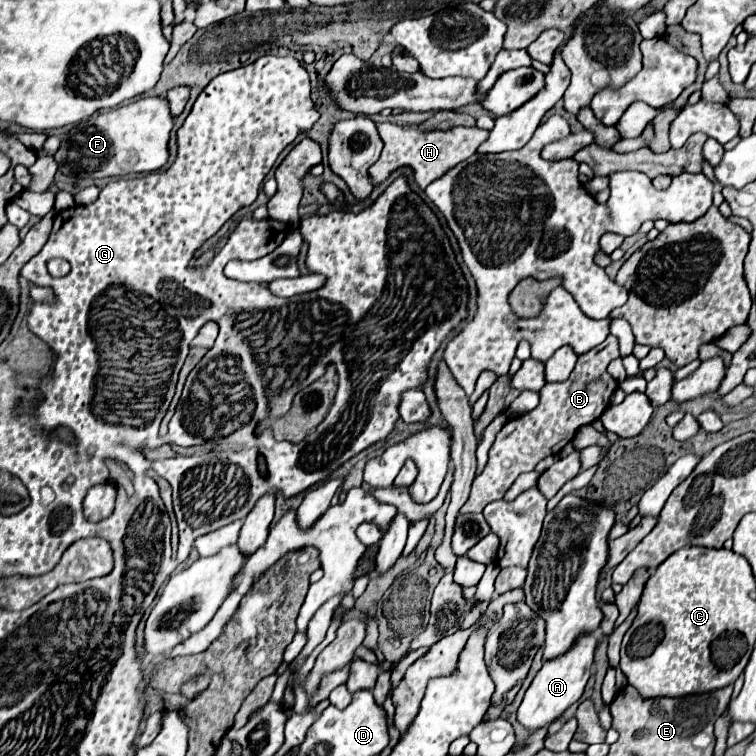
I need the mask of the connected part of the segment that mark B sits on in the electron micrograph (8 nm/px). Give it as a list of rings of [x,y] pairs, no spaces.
[[[608,336],[602,344],[586,352],[584,356],[578,358],[574,372],[570,374],[568,380],[564,382],[548,382],[542,392],[540,392],[540,404],[516,418],[510,418],[504,428],[498,432],[490,452],[488,452],[488,462],[484,470],[476,476],[472,484],[470,498],[462,506],[464,512],[482,512],[486,504],[500,500],[504,492],[512,486],[512,482],[524,474],[536,468],[536,464],[552,454],[558,454],[566,442],[570,442],[576,434],[576,430],[584,424],[592,424],[600,414],[608,408],[608,400],[612,392],[616,390],[618,382],[606,372],[606,366],[610,360],[620,356],[618,348],[618,338]]]

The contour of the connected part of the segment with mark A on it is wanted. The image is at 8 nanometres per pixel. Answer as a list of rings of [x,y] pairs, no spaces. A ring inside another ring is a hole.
[[[594,634],[588,636],[580,636],[578,642],[562,656],[544,662],[544,666],[540,668],[540,672],[536,674],[536,678],[532,680],[530,688],[524,694],[524,700],[516,712],[518,722],[530,730],[536,732],[540,728],[550,726],[554,720],[558,720],[566,708],[570,708],[574,702],[580,700],[580,696],[584,694],[586,682],[590,678],[590,668],[592,668],[592,658],[594,658],[594,648],[596,648],[598,640],[594,638]]]

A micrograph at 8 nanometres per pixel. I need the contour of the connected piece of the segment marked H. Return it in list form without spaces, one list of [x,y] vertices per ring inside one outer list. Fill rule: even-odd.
[[[384,122],[384,124],[378,124],[378,132],[384,140],[384,150],[382,150],[380,160],[376,164],[372,164],[372,168],[370,168],[372,184],[374,186],[380,184],[398,166],[410,166],[414,170],[416,182],[422,190],[432,180],[440,178],[448,168],[452,168],[458,162],[472,156],[478,150],[478,146],[488,138],[488,130],[482,130],[482,128],[476,128],[476,126],[456,126],[456,128],[450,128],[450,130],[420,132],[418,128],[402,128],[402,126]]]

